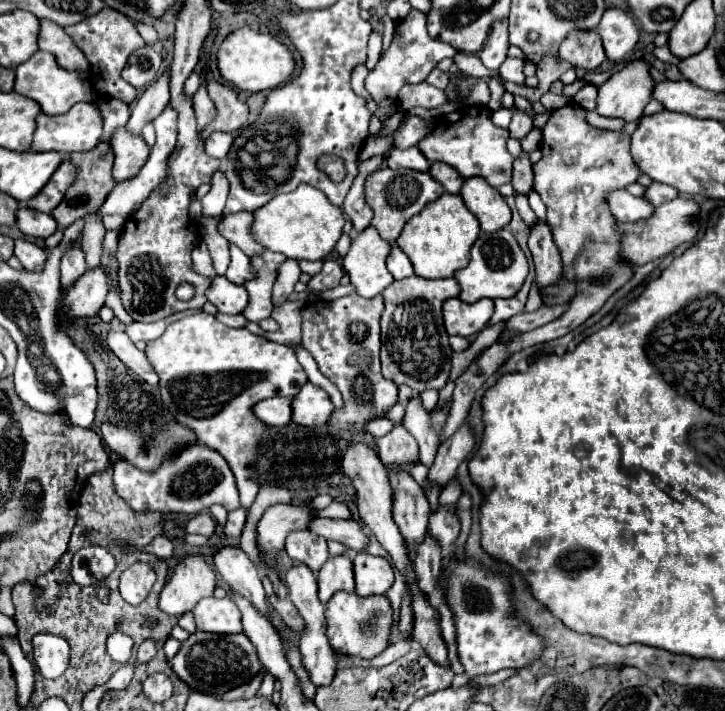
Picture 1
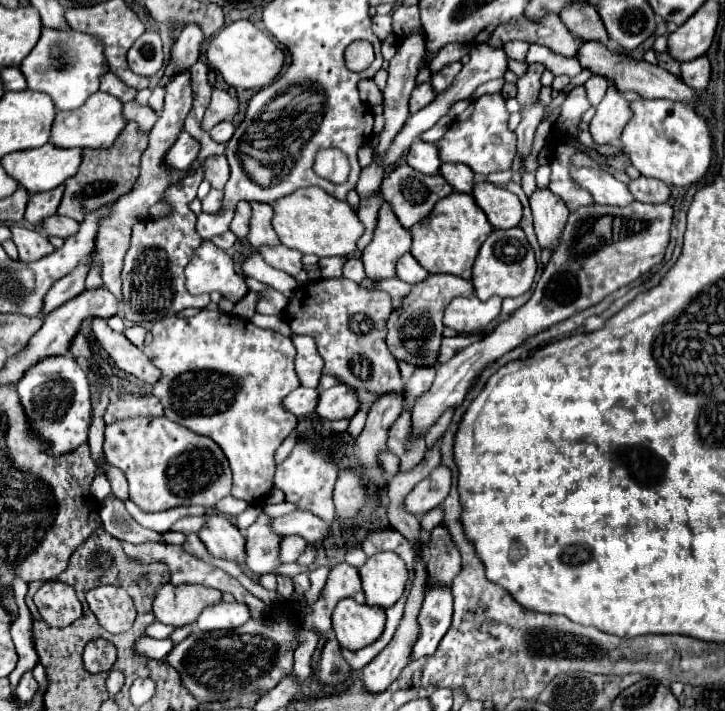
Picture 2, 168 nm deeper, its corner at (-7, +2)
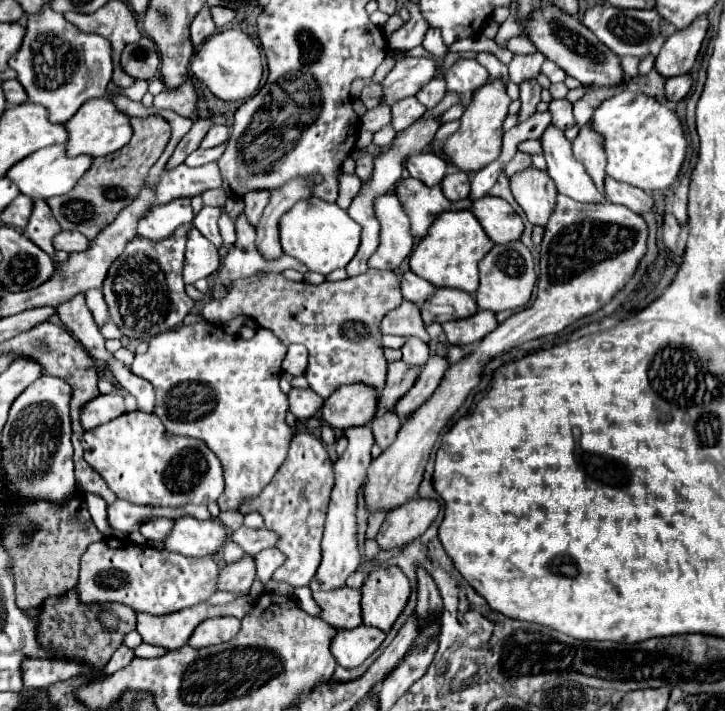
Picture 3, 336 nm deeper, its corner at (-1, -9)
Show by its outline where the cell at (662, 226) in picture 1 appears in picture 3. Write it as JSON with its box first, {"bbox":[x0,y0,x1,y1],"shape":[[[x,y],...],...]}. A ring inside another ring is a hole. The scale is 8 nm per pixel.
{"bbox":[365,195,649,511],"shape":[[[557,195],[557,207],[545,227],[545,237],[541,243],[537,299],[523,311],[513,313],[503,323],[499,323],[495,331],[481,339],[473,353],[451,365],[435,393],[403,419],[395,443],[377,459],[373,459],[369,467],[365,483],[367,509],[391,511],[413,499],[439,431],[463,405],[469,391],[481,383],[485,367],[493,359],[521,347],[527,341],[561,333],[575,321],[603,309],[635,275],[641,259],[647,255],[647,237],[649,227],[645,219],[629,211],[625,205],[587,205],[577,203],[565,195]]]}

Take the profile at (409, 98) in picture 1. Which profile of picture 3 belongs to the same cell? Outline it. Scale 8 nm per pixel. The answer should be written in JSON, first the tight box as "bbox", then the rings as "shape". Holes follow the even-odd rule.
{"bbox":[391,97,425,131],"shape":[[[409,97],[409,99],[397,101],[391,107],[391,111],[393,111],[393,129],[401,131],[411,123],[415,123],[419,117],[423,117],[425,107],[421,107],[421,103],[415,97]]]}

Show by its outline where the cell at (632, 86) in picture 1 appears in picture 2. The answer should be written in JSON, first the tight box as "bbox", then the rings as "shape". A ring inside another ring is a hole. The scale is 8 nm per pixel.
{"bbox":[589,84,631,144],"shape":[[[611,84],[601,104],[597,106],[597,114],[589,122],[589,134],[595,144],[611,144],[619,140],[627,120],[631,118],[631,110],[627,108],[627,100],[619,96],[619,90]]]}

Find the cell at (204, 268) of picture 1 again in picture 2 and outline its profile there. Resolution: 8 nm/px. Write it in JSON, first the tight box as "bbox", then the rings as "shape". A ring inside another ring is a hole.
{"bbox":[213,230,237,250],"shape":[[[227,230],[225,234],[221,234],[221,236],[215,236],[213,238],[213,242],[219,246],[219,248],[223,248],[223,250],[229,250],[235,242],[237,242],[237,236],[231,232],[231,230]]]}

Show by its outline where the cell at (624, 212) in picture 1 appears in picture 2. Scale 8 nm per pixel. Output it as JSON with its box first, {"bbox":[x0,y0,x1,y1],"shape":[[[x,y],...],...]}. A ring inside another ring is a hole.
{"bbox":[569,166,635,206],"shape":[[[571,166],[569,172],[571,172],[571,178],[581,188],[591,192],[591,196],[597,204],[621,206],[621,204],[631,204],[631,200],[635,200],[623,182],[615,180],[611,174],[607,174],[603,170],[599,172],[595,168]]]}

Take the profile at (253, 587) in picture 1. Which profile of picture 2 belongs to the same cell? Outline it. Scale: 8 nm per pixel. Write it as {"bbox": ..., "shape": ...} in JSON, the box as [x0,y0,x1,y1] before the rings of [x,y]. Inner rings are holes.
{"bbox":[199,514,245,564],"shape":[[[221,514],[207,516],[203,528],[199,530],[199,538],[213,556],[243,564],[243,542],[245,542],[245,538],[231,524],[229,518],[225,518]]]}

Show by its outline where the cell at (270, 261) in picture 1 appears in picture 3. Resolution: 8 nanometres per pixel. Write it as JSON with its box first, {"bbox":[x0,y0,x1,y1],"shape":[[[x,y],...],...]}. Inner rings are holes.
{"bbox":[243,191,269,227],"shape":[[[253,191],[243,197],[245,217],[249,219],[249,223],[253,223],[253,227],[257,227],[267,201],[269,201],[269,191]]]}

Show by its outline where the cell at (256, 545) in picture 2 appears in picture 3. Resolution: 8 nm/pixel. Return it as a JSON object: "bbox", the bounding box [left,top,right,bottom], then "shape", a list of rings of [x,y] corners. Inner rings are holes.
{"bbox":[219,555,257,593],"shape":[[[243,555],[237,563],[225,565],[219,573],[219,589],[225,591],[235,591],[235,593],[245,593],[257,579],[255,563],[251,555]]]}

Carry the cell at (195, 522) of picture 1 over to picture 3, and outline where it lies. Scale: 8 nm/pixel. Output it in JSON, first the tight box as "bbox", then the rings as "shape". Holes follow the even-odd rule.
{"bbox":[141,519,173,543],"shape":[[[149,519],[147,523],[141,525],[141,533],[147,541],[151,543],[163,543],[165,535],[169,535],[169,531],[173,531],[173,521],[171,519]]]}

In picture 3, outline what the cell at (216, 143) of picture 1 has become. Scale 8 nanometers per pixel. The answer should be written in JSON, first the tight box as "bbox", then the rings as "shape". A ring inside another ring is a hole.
{"bbox":[201,125,229,149],"shape":[[[213,125],[209,129],[209,133],[203,137],[201,147],[203,149],[211,149],[211,147],[219,147],[229,139],[229,129],[225,125]]]}

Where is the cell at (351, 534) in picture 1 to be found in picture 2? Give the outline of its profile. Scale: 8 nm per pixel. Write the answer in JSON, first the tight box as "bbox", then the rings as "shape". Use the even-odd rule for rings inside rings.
{"bbox":[271,510,329,542],"shape":[[[293,510],[289,514],[273,518],[271,528],[279,536],[297,534],[297,536],[305,538],[307,542],[323,542],[323,538],[329,536],[329,528],[323,524],[323,520],[319,520],[311,512],[303,512],[303,510]]]}

